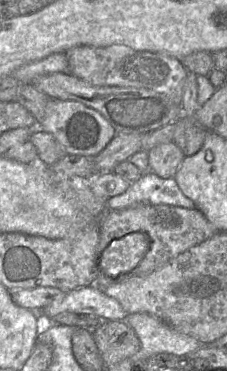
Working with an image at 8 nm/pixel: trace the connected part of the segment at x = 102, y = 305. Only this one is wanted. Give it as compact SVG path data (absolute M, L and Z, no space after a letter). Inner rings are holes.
M97 285L70 290L62 300L54 300L40 311L49 319L63 312L94 314L102 322L123 320L128 315L116 299L107 296Z

